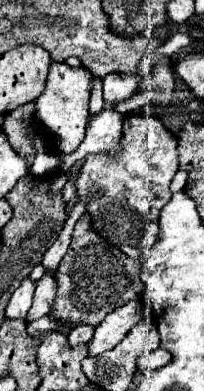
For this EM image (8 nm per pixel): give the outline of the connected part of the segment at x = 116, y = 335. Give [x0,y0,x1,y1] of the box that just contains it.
[89,301,143,355]

